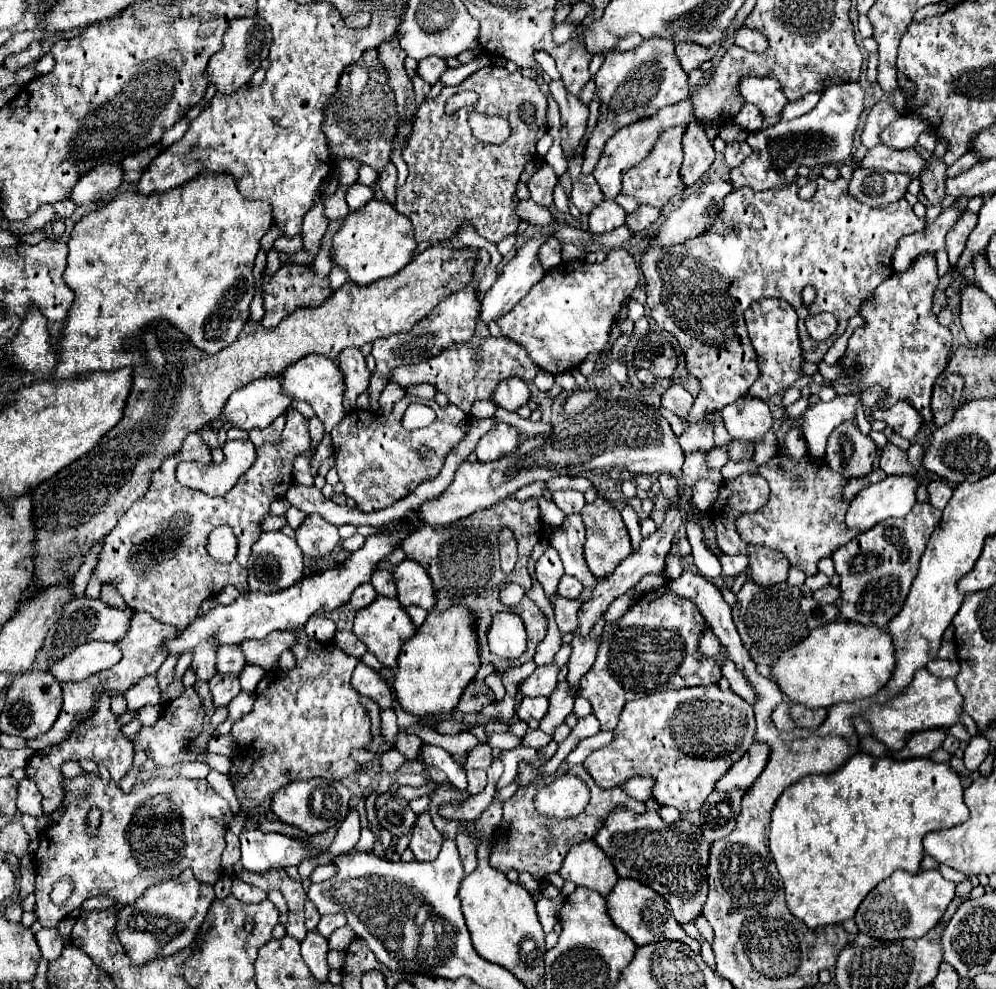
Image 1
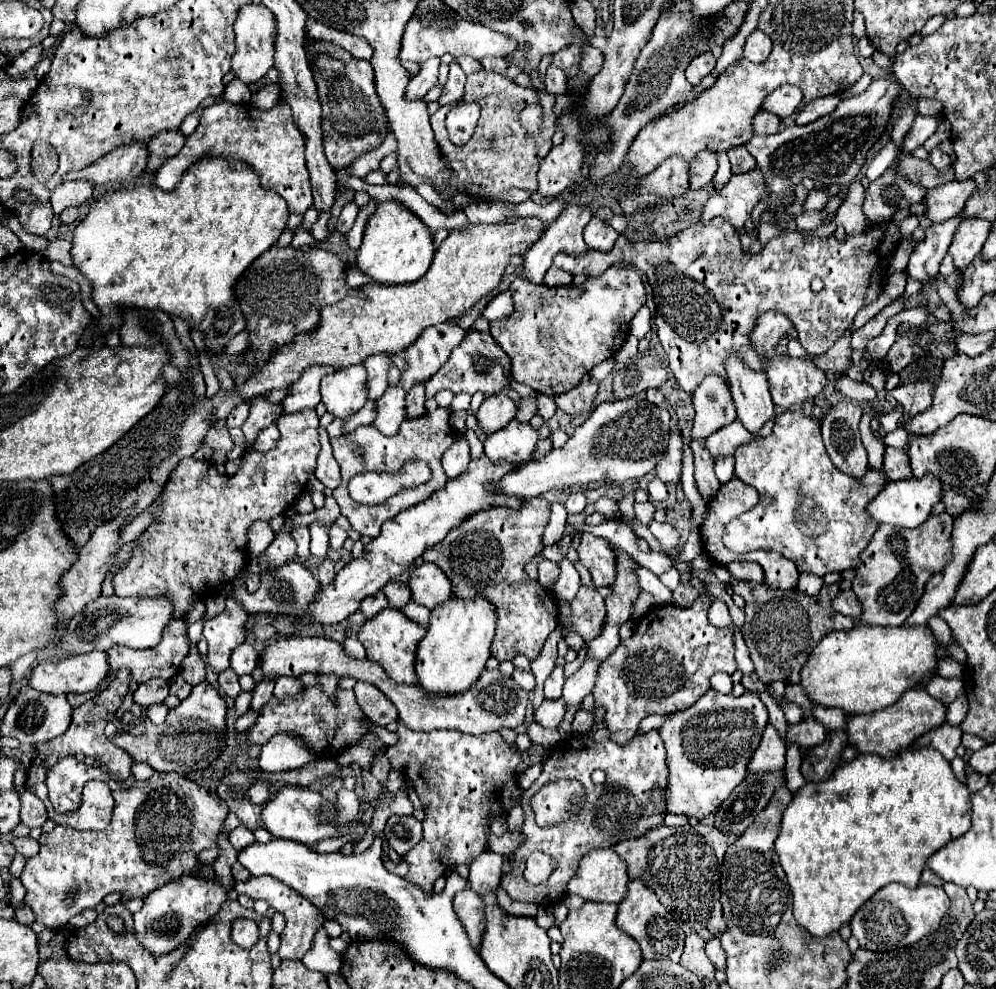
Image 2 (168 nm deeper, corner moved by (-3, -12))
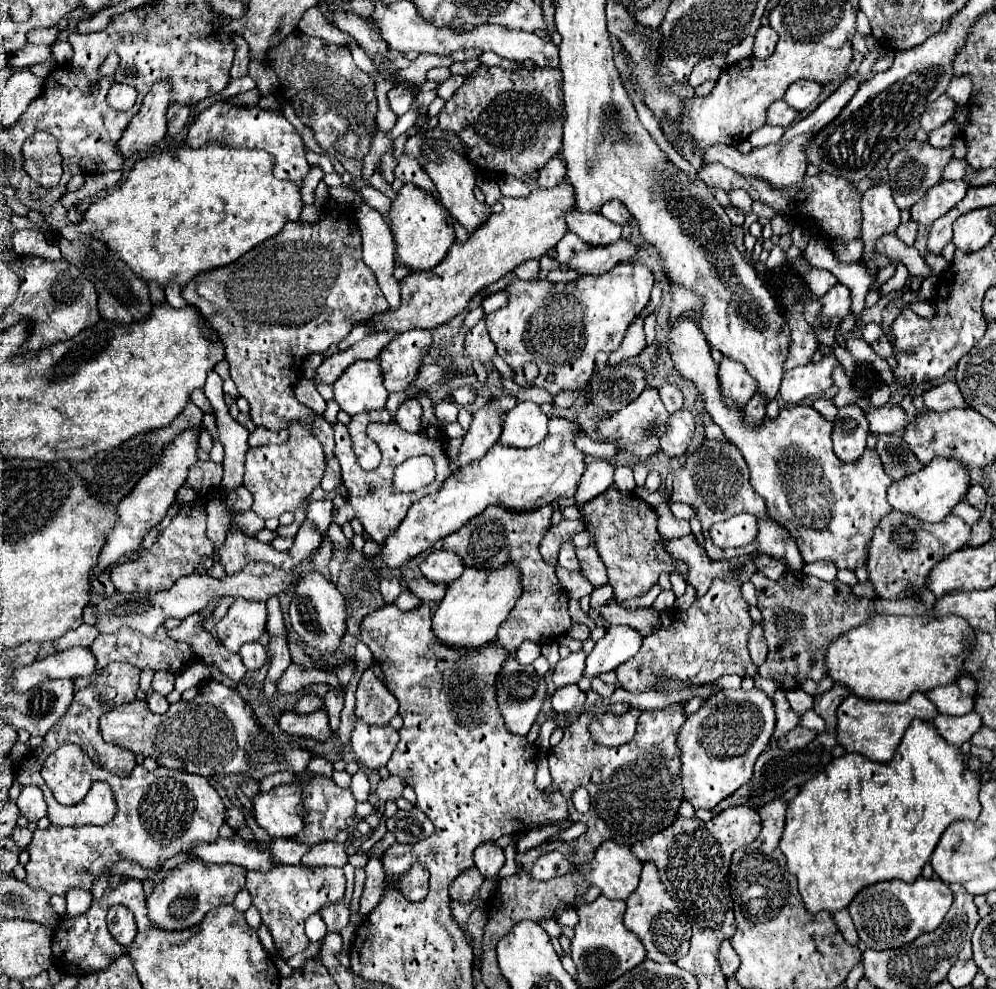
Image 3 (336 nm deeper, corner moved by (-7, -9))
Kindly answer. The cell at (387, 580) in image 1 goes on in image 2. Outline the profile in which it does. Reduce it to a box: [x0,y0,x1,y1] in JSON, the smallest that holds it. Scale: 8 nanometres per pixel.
[382,582,410,608]

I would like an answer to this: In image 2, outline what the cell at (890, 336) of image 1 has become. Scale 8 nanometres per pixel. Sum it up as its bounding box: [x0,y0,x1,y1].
[908,214,960,280]

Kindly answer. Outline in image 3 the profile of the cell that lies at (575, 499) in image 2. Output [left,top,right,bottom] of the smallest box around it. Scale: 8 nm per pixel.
[574,459,614,505]

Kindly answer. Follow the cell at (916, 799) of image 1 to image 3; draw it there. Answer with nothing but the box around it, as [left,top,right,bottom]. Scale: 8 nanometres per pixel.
[780,723,980,913]

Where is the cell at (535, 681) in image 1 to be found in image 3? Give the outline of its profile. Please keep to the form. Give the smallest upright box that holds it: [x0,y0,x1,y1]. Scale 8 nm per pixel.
[552,651,586,687]

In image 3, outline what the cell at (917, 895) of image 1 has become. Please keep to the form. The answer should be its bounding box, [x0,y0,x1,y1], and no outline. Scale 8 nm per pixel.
[848,877,952,951]

